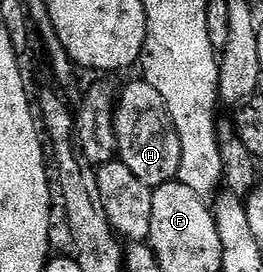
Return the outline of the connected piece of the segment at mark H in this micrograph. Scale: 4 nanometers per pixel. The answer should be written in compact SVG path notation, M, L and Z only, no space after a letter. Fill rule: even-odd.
M137 81L126 84L124 91L122 87L119 92L116 105L116 150L119 162L124 163L126 169L130 169L130 173L134 173L134 177L138 177L138 181L142 181L147 187L161 187L179 176L182 165L182 141L178 141L178 133L166 109L166 101L162 101L162 96L159 95L158 89L154 89L154 85Z

